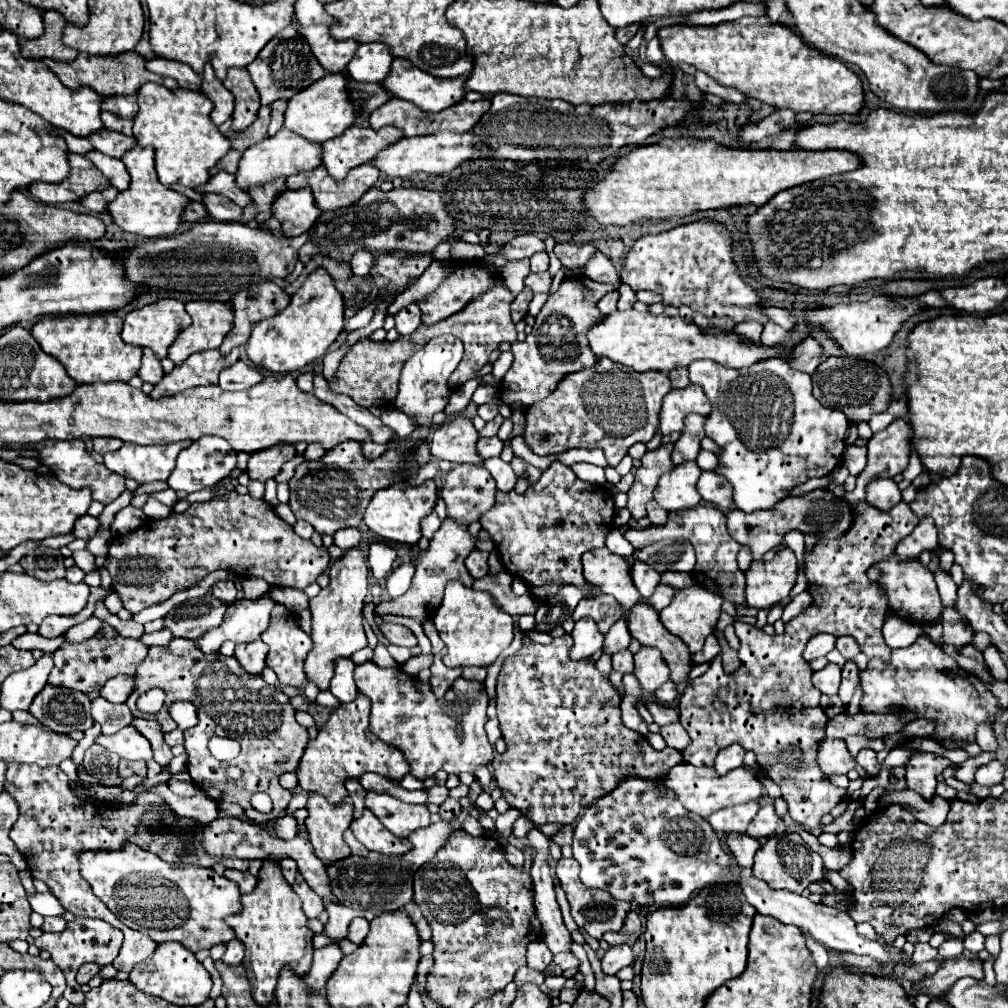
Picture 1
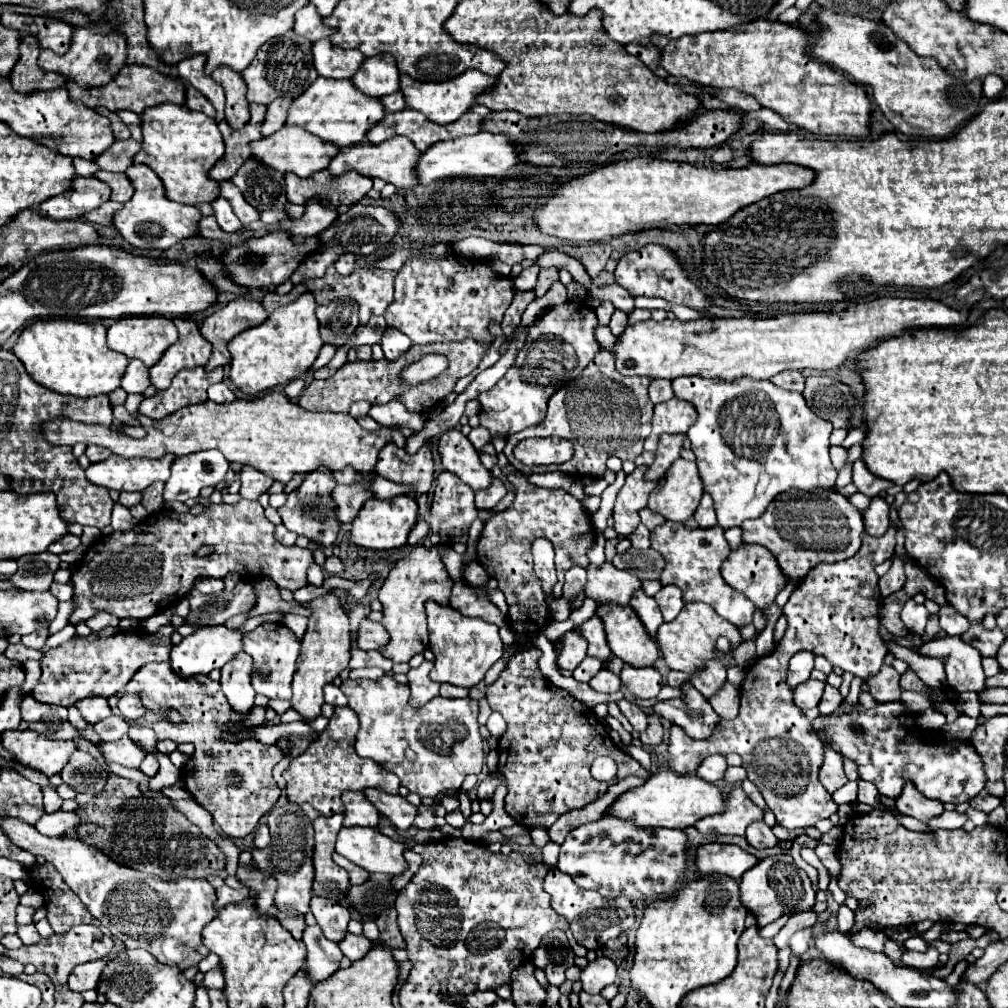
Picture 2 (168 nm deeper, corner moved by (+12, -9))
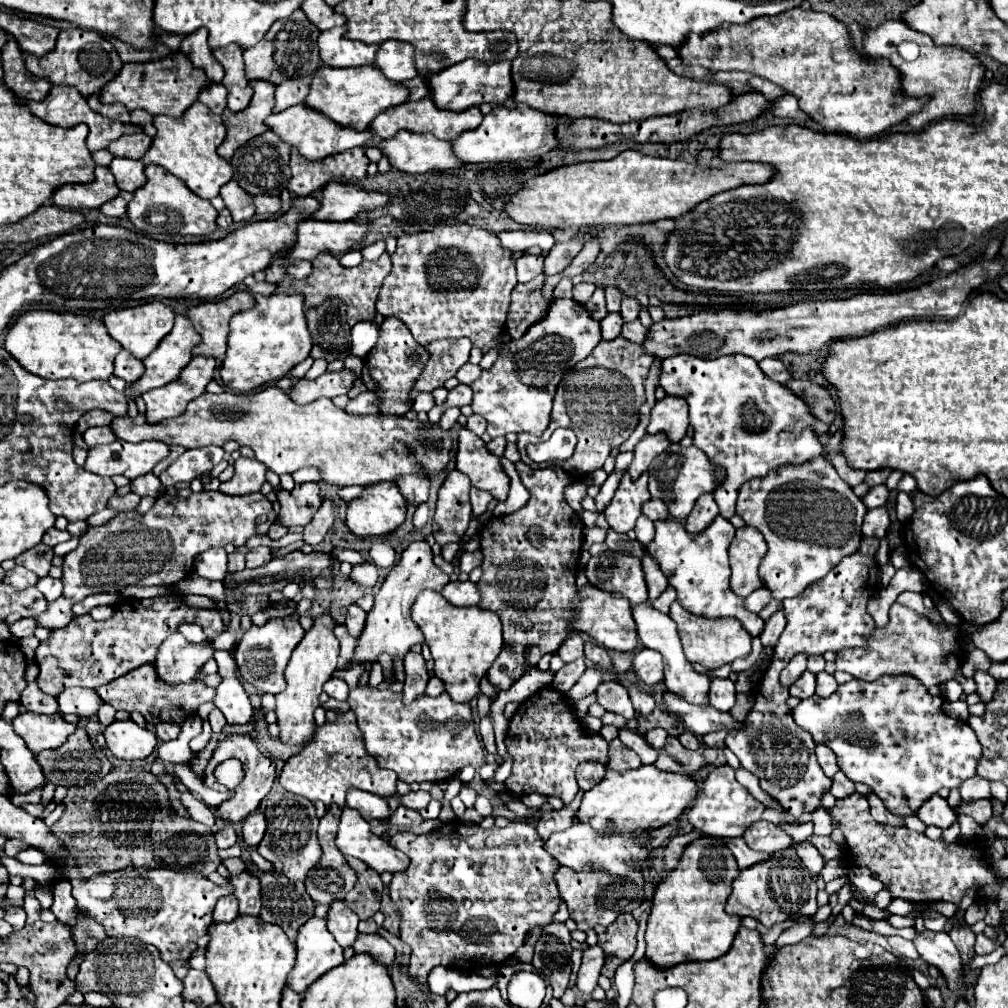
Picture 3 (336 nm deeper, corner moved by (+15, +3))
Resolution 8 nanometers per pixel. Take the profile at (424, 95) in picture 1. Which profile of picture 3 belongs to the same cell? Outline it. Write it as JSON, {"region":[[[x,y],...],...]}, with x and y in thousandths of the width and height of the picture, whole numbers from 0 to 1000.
{"region":[[[459,60],[457,63],[451,63],[436,73],[430,73],[426,77],[422,77],[426,87],[428,87],[428,95],[432,97],[434,105],[439,109],[449,109],[449,111],[459,111],[463,107],[469,105],[477,105],[477,103],[499,103],[509,95],[509,79],[507,79],[507,62],[493,62],[493,63],[477,63],[475,60]]]}

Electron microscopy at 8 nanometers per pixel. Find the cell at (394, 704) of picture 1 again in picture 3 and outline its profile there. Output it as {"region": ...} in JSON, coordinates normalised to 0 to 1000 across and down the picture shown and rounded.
{"region":[[[364,679],[350,683],[344,696],[354,708],[354,718],[360,726],[364,746],[378,762],[390,764],[396,774],[404,778],[445,774],[459,760],[467,758],[475,764],[479,758],[481,746],[471,726],[467,700],[449,696],[441,687],[434,692],[414,690],[414,694],[402,700],[398,688]]]}

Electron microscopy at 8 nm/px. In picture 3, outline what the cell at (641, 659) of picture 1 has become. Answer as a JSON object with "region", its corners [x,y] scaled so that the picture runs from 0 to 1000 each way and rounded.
{"region":[[[638,643],[636,647],[630,649],[628,661],[630,661],[630,667],[636,673],[636,677],[642,681],[648,681],[658,675],[658,653],[652,645]]]}

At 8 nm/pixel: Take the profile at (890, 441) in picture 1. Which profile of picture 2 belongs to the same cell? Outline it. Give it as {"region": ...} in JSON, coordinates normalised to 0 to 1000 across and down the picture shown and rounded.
{"region":[[[851,454],[845,462],[845,480],[851,484],[851,488],[855,488],[857,492],[865,494],[865,492],[871,492],[873,488],[881,486],[883,482],[887,482],[883,476],[877,476],[873,472],[867,472],[861,462],[857,460],[855,454]]]}

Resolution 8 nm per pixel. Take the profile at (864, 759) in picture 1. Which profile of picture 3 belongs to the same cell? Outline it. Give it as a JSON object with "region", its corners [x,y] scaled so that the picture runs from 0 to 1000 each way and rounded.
{"region":[[[864,788],[860,794],[862,794],[862,800],[864,800],[864,810],[866,810],[870,815],[882,817],[882,819],[898,819],[896,813],[894,813],[892,810],[886,810],[886,808],[878,802],[878,798],[876,798],[868,788]]]}

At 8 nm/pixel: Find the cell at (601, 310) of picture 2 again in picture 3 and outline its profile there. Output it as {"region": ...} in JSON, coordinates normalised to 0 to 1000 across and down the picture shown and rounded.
{"region":[[[604,284],[604,286],[600,286],[600,296],[602,296],[602,310],[614,310],[618,290],[610,284]]]}

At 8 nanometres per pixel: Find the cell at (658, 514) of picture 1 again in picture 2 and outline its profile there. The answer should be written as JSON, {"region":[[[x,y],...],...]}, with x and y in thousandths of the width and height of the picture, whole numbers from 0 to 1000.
{"region":[[[637,504],[637,506],[635,506],[635,514],[637,514],[637,520],[639,520],[643,526],[649,526],[651,522],[655,522],[655,520],[661,518],[659,512],[655,512],[655,510],[651,510],[651,508],[643,506],[643,504]]]}

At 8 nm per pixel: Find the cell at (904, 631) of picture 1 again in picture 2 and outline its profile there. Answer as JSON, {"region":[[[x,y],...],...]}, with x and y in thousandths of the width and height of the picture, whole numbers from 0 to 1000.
{"region":[[[937,631],[927,633],[919,639],[905,641],[905,645],[919,653],[929,653],[937,659],[938,671],[942,671],[942,681],[950,687],[974,687],[976,681],[976,665],[974,665],[974,651],[956,637],[952,631]]]}

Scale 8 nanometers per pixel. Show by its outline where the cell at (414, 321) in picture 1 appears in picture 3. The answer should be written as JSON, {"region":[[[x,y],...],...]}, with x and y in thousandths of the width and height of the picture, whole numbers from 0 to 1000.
{"region":[[[382,315],[376,327],[376,337],[372,345],[364,351],[364,365],[368,377],[374,381],[374,393],[378,397],[376,411],[388,411],[388,413],[402,413],[410,397],[406,397],[406,389],[410,387],[410,381],[414,379],[414,373],[418,373],[422,361],[426,357],[426,349],[422,349],[422,343],[414,341],[410,333],[406,333],[406,325],[398,321],[394,315]]]}

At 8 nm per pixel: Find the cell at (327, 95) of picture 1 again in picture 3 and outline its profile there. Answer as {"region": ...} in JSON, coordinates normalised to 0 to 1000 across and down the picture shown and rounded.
{"region":[[[366,63],[358,67],[316,67],[309,81],[309,91],[303,103],[313,107],[314,111],[320,111],[322,115],[330,117],[340,125],[362,129],[366,127],[368,119],[374,113],[404,99],[406,99],[406,87],[402,87],[398,81],[384,79],[372,63]]]}

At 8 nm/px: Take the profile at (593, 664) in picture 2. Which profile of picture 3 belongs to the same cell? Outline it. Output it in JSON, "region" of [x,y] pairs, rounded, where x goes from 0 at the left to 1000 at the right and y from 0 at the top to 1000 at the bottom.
{"region":[[[570,655],[561,659],[549,673],[549,683],[553,683],[553,687],[564,687],[568,683],[568,679],[576,673],[576,669],[580,667],[580,657],[578,655]]]}

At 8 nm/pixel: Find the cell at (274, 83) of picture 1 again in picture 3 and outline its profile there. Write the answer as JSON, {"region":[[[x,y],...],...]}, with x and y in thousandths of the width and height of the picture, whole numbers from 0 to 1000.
{"region":[[[301,10],[291,12],[291,16],[283,20],[275,20],[271,28],[263,34],[263,40],[259,44],[253,44],[251,48],[243,50],[243,71],[247,79],[265,79],[271,83],[279,83],[287,77],[301,77],[311,73],[316,63],[316,48],[314,48],[314,36],[318,30],[305,20]]]}

